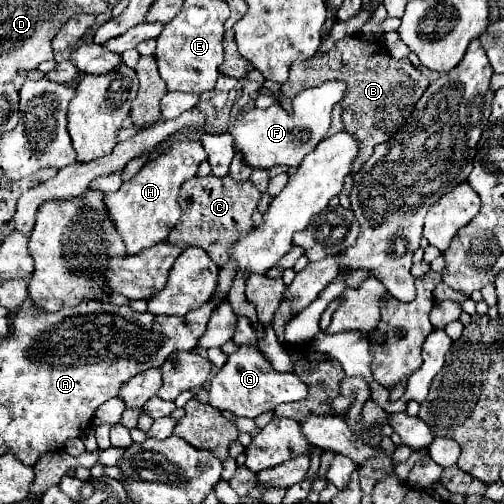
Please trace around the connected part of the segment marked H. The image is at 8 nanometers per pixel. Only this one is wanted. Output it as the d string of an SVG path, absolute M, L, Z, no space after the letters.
M182 140L172 142L168 150L164 150L154 160L146 162L136 176L132 176L128 182L122 184L118 192L104 194L104 202L108 206L108 212L112 220L116 222L116 230L126 242L128 254L138 254L144 248L156 246L164 242L170 234L170 230L180 220L180 208L178 208L178 192L180 186L196 176L200 162L206 160L206 152L200 142L196 140Z

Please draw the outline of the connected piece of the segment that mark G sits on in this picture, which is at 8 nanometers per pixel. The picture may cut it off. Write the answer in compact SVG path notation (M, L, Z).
M244 346L244 348L238 348L234 354L230 354L226 364L210 380L208 404L218 410L232 412L234 416L258 418L262 412L274 410L278 404L302 400L306 392L308 392L306 384L294 372L282 374L272 370L272 366L262 358L258 348Z

